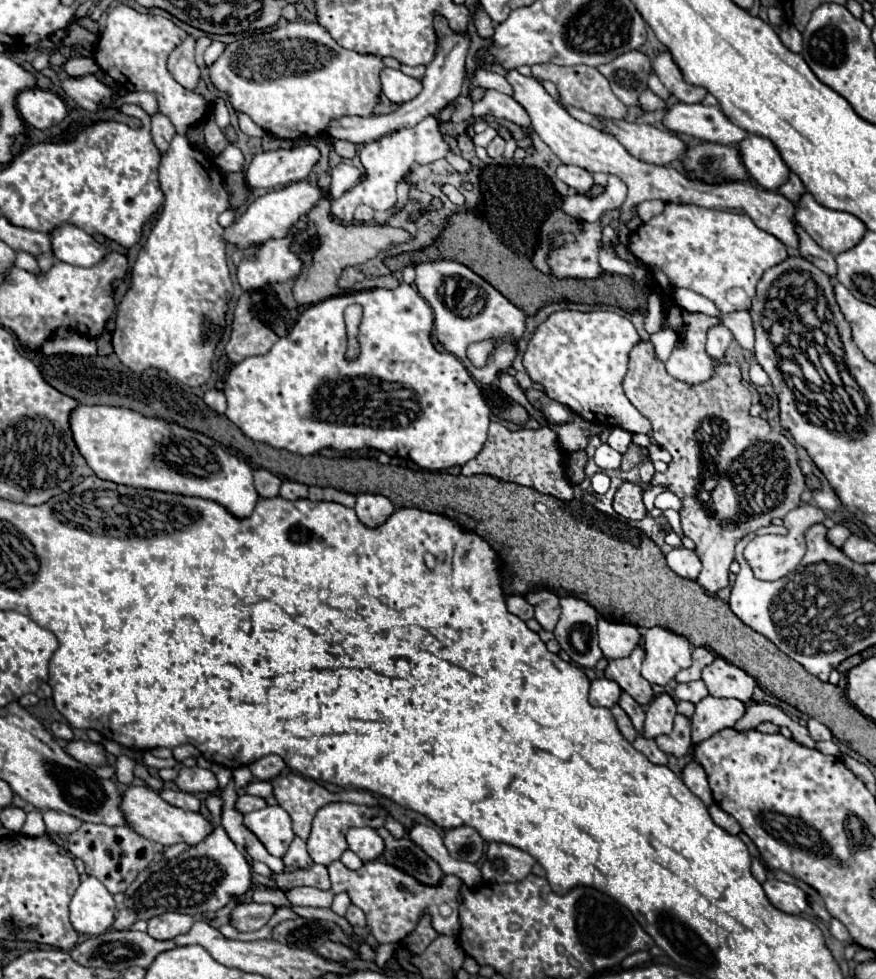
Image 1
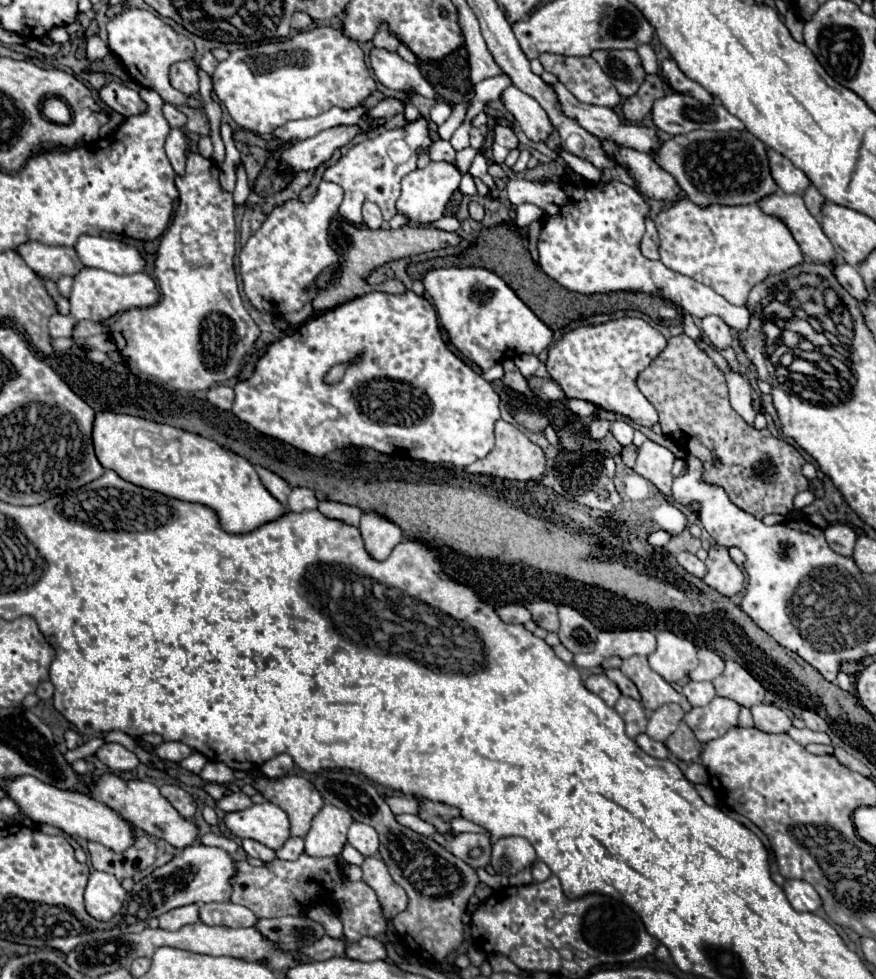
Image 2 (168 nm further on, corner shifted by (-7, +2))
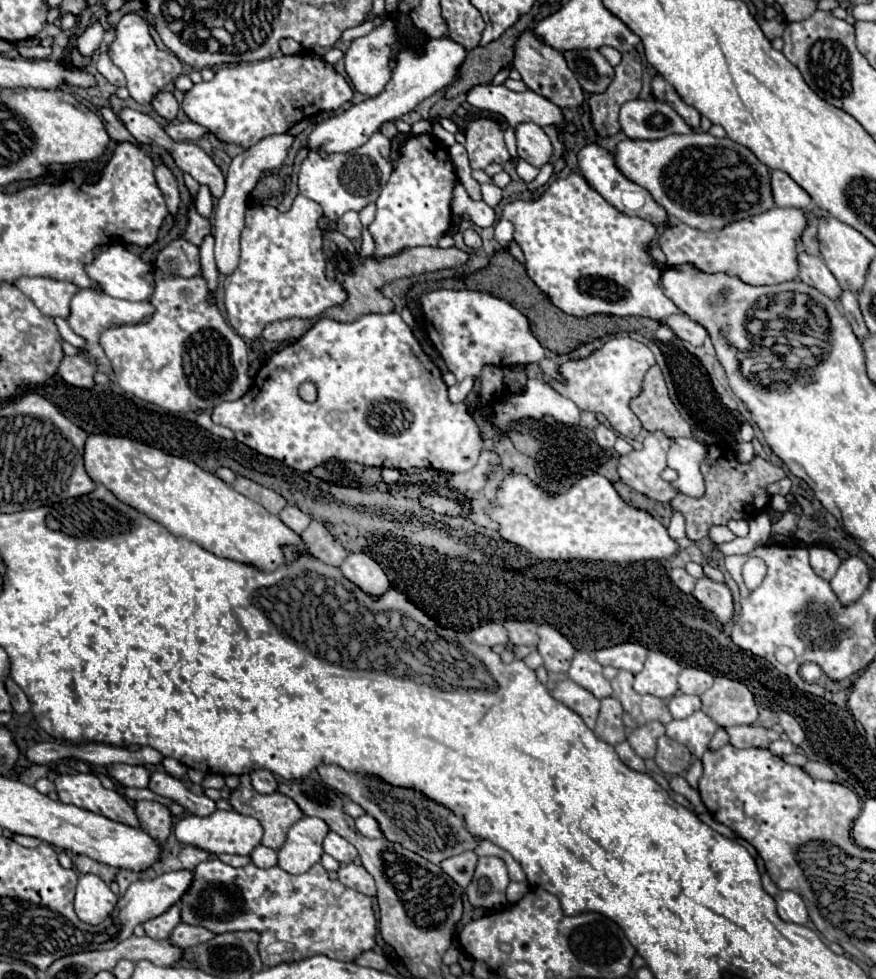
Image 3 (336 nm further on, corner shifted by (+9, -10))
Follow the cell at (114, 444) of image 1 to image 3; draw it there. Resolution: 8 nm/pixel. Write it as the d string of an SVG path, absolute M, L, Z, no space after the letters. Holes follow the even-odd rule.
M96 434L86 440L84 464L88 476L106 486L120 502L162 524L174 536L184 536L220 558L274 572L286 562L284 546L294 546L296 554L308 554L300 534L292 532L278 516L186 458L164 454L128 438Z

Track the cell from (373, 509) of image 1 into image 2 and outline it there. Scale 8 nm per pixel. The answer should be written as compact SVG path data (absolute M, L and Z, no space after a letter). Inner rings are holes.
M376 510L362 512L360 532L364 538L366 550L376 560L386 560L390 556L392 548L404 538L400 526Z

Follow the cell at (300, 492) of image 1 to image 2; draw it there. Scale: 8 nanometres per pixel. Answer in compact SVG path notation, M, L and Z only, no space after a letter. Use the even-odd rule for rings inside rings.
M292 488L290 496L288 496L288 508L294 512L304 512L304 510L312 510L318 506L318 498L314 494L314 490L310 488Z

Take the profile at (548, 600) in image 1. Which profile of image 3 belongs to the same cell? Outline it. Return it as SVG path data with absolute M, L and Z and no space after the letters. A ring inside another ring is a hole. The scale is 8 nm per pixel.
M504 622L504 628L508 630L510 642L516 646L536 646L538 644L538 634L536 634L536 624L534 622Z

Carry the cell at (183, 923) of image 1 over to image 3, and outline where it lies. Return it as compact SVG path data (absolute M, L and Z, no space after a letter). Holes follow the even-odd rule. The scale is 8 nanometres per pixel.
M178 904L168 908L168 912L156 916L152 920L146 920L142 926L144 926L144 930L146 930L146 934L150 938L164 940L176 928L176 924L180 924L180 908L178 908Z

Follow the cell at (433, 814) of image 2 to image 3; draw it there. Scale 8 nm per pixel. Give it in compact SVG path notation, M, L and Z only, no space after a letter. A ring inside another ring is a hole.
M320 764L316 766L316 772L324 784L338 790L342 796L362 806L366 814L376 818L380 832L388 842L398 842L402 848L416 852L418 856L430 860L432 864L440 864L446 858L474 850L480 844L480 838L466 830L462 816L456 816L444 804L430 800L418 790L392 786L380 780L378 776L370 776L370 774L346 772L336 764Z

